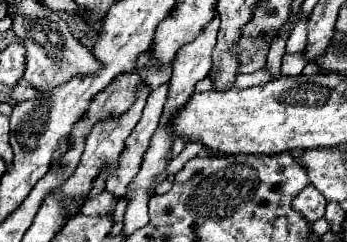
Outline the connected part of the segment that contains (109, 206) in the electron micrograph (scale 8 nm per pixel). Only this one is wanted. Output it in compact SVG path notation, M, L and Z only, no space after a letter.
M101 192L97 194L95 198L87 200L83 206L81 206L81 214L89 214L89 216L97 216L97 214L107 214L107 212L113 212L115 210L115 198L109 194L109 192Z

